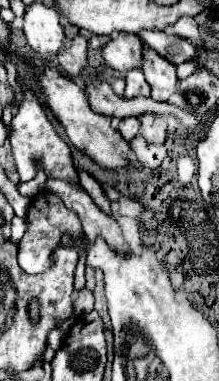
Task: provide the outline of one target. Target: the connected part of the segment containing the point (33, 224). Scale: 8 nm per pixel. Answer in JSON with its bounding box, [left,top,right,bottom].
[17,191,82,273]

